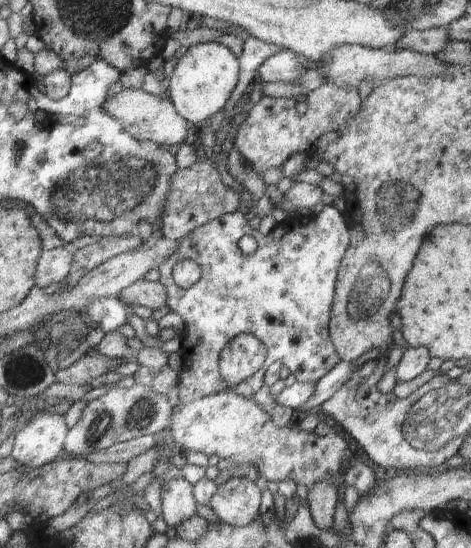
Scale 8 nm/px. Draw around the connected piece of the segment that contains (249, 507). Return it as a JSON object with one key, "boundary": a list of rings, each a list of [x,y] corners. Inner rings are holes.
{"boundary":[[[232,477],[215,488],[207,506],[220,523],[241,527],[259,517],[260,491],[253,482]]]}

